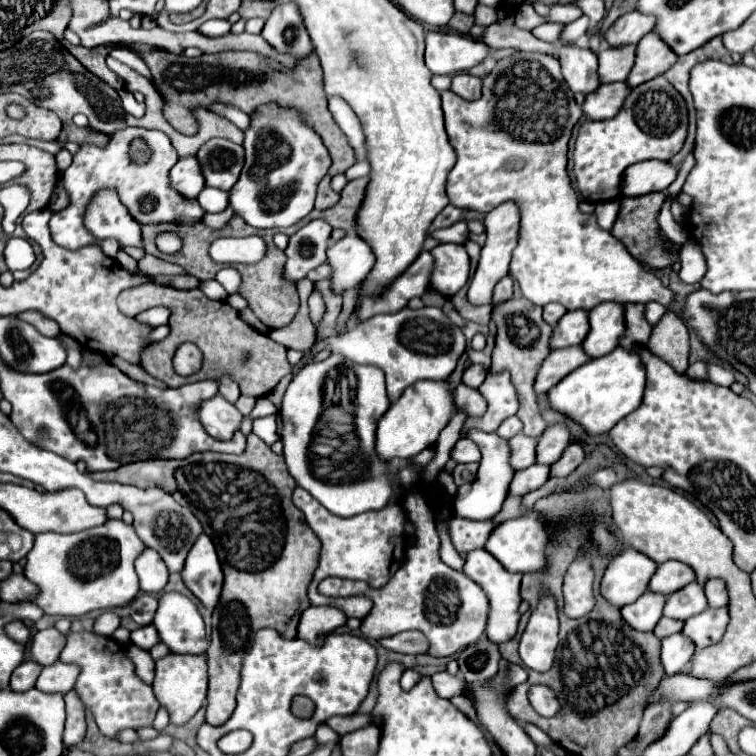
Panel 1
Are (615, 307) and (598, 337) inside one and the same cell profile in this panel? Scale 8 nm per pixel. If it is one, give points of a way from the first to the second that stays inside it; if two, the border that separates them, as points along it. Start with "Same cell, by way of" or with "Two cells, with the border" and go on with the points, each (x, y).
Same cell, by way of (604, 328)

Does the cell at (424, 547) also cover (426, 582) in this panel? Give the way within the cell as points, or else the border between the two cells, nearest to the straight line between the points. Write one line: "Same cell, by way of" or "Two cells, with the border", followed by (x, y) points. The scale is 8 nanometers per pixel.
Same cell, by way of (428, 565)

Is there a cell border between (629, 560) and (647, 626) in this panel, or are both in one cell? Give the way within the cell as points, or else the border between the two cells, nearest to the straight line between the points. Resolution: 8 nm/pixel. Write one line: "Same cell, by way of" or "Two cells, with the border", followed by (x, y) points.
Two cells, with the border (621, 609), (627, 604), (632, 604), (639, 596), (648, 591)

